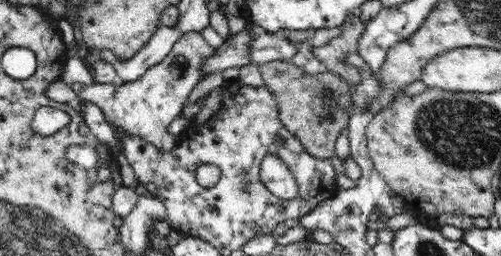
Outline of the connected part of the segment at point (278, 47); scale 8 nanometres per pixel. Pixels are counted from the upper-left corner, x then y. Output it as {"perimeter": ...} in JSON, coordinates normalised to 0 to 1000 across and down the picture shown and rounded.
{"perimeter":[[[511,117],[511,133],[499,160],[495,219],[499,246],[519,250],[547,238],[579,238],[591,215],[591,180],[565,133],[539,133],[531,121]]]}

